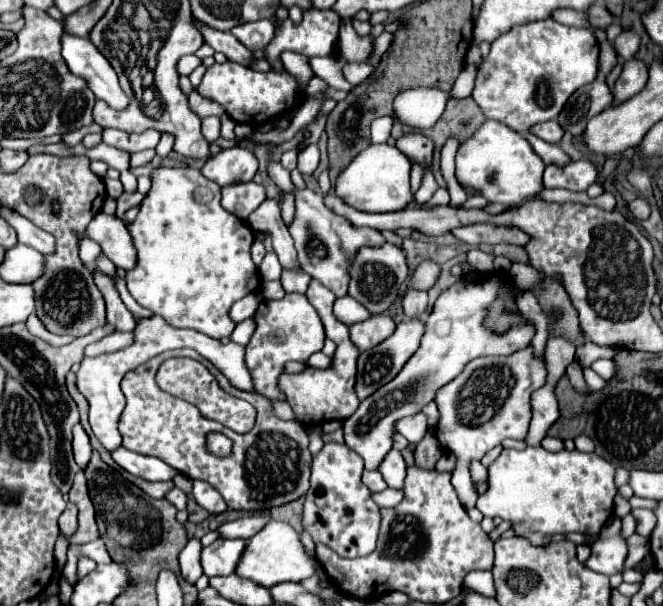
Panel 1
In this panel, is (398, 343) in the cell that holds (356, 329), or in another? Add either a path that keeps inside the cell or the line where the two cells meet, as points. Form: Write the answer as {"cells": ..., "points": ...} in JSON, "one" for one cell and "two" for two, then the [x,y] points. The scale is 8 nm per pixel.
{"cells":"two","points":[[360,352],[375,348],[377,344],[392,336],[398,321]]}

